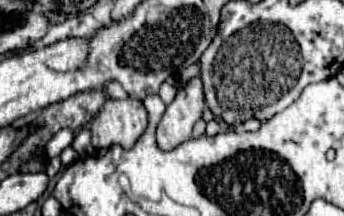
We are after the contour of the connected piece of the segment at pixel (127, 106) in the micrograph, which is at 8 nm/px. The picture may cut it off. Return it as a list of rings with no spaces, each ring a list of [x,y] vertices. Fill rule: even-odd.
[[[108,99],[90,125],[96,149],[122,145],[130,149],[148,125],[148,111],[140,99]]]

